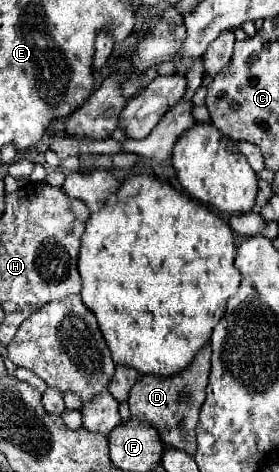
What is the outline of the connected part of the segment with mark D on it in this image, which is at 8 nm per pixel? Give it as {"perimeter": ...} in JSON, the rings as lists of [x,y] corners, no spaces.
{"perimeter":[[[205,343],[195,359],[177,375],[157,377],[157,375],[139,375],[129,393],[131,415],[139,421],[151,423],[165,445],[187,451],[189,455],[197,453],[197,435],[195,427],[199,421],[199,411],[205,401],[205,387],[211,369],[211,345]]]}

